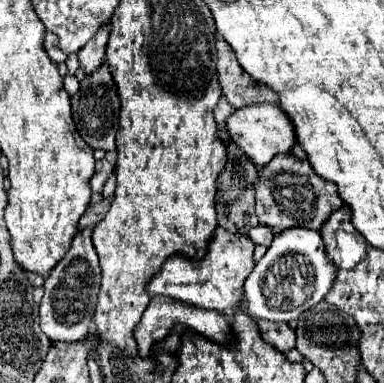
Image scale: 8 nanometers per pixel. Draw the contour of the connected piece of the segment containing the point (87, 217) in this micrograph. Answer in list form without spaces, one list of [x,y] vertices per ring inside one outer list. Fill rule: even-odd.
[[[103,198],[99,204],[89,206],[89,210],[81,216],[77,228],[79,228],[79,230],[85,230],[85,228],[89,228],[89,226],[95,226],[95,224],[105,216],[105,212],[109,210],[109,204],[111,204],[111,198]]]

